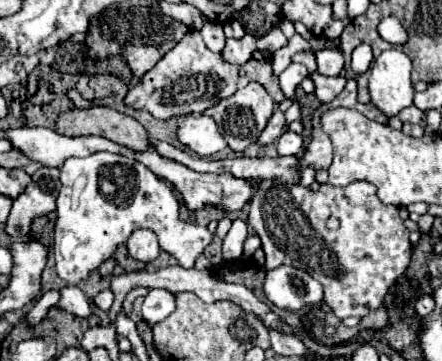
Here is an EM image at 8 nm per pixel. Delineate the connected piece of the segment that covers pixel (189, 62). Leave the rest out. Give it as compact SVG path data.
M187 31L187 35L171 51L167 51L161 61L139 79L135 87L129 89L123 103L131 109L147 111L155 119L167 121L173 117L183 117L187 113L201 113L207 107L215 105L219 99L231 97L251 81L261 83L275 103L281 103L285 99L279 89L279 79L271 71L271 63L255 59L249 59L245 65L225 63L219 53L213 53L205 47L199 31Z

